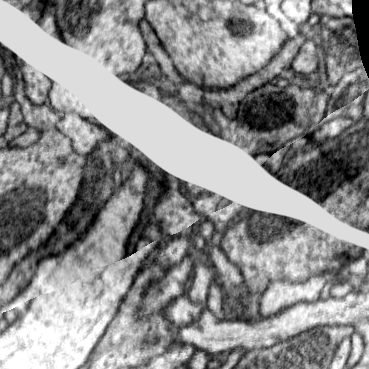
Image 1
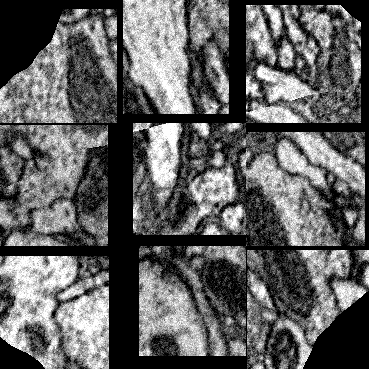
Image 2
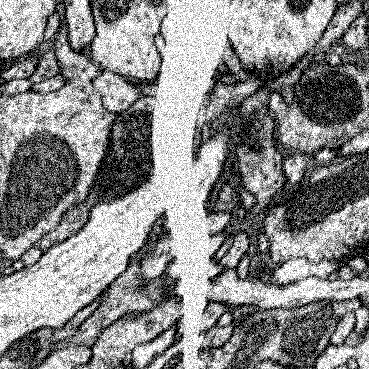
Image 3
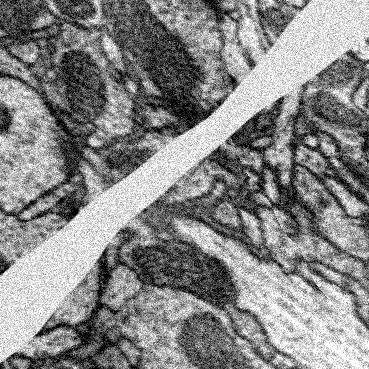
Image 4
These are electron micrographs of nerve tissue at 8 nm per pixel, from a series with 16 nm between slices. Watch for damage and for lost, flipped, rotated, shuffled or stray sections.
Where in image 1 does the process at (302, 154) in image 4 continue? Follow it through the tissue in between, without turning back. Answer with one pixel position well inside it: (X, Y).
(197, 364)

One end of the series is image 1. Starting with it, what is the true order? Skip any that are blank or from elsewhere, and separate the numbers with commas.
1, 2, 3, 4

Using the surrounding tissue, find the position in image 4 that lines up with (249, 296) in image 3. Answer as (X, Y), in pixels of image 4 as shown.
(288, 125)

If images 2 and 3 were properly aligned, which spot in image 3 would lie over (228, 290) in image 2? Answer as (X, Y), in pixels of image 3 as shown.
(325, 91)

